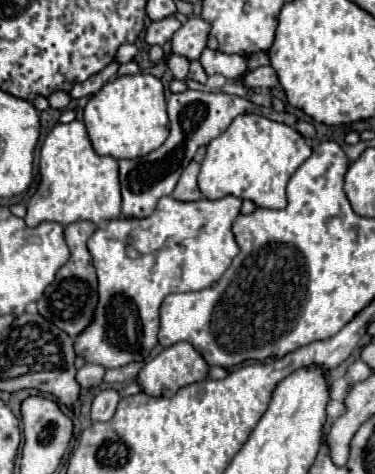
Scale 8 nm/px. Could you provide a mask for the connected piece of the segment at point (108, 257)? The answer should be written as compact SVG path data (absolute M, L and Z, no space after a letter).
M228 195L216 201L200 199L192 203L182 203L172 197L162 197L156 211L146 219L112 219L110 223L96 229L88 239L88 249L94 259L98 275L98 307L94 323L74 339L74 349L86 359L86 363L96 363L106 369L122 367L132 361L144 361L150 349L158 343L158 309L166 295L200 291L216 283L222 273L230 267L232 259L238 255L238 245L232 233L232 221L240 213L242 199Z

